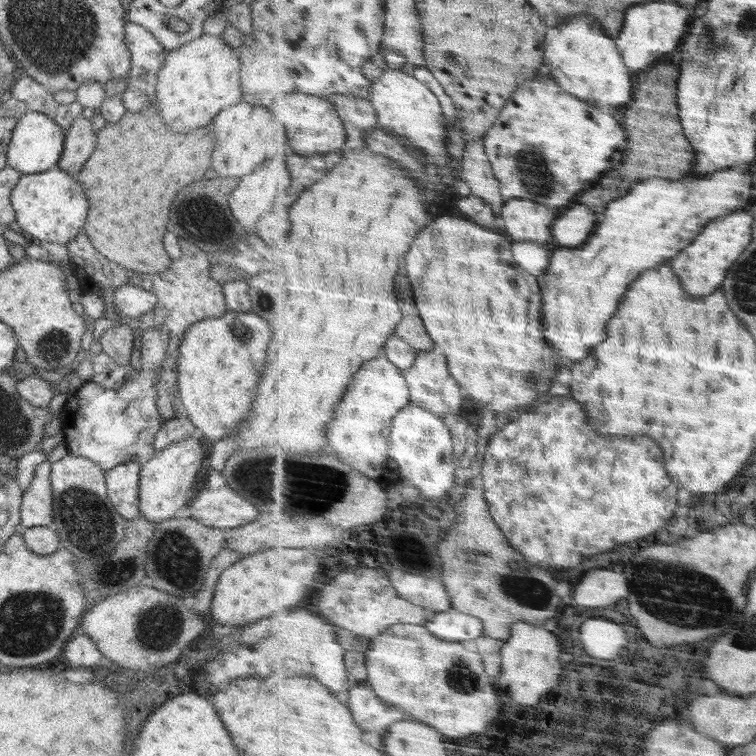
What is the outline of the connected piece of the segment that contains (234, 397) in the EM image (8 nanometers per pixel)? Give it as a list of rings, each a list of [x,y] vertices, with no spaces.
[[[229,310],[220,318],[200,320],[187,328],[177,358],[179,397],[198,435],[205,437],[210,443],[214,444],[238,432],[240,424],[248,418],[252,403],[258,394],[256,388],[260,380],[258,368],[254,364],[264,364],[271,334],[270,324],[260,315]]]

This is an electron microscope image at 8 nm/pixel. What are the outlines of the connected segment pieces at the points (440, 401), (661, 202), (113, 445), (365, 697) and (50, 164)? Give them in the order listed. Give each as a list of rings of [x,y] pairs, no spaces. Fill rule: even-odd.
[[[436,347],[436,350],[420,352],[416,366],[406,371],[408,382],[410,382],[410,401],[416,406],[427,408],[436,414],[446,416],[449,414],[461,414],[464,408],[464,396],[462,396],[462,386],[458,380],[450,374],[448,368],[448,358],[444,350]]]
[[[732,168],[728,172],[696,180],[646,180],[622,200],[609,204],[608,216],[601,218],[594,236],[582,247],[560,247],[562,250],[556,251],[546,273],[546,292],[556,294],[554,310],[560,308],[556,316],[560,330],[546,328],[545,337],[557,350],[562,368],[570,368],[574,362],[586,360],[592,350],[608,338],[606,326],[618,312],[630,284],[636,282],[640,274],[678,256],[713,220],[748,206],[754,186],[750,172],[744,168]],[[574,318],[580,318],[586,328],[576,328]]]
[[[147,328],[140,335],[140,370],[130,370],[128,381],[115,389],[101,391],[98,385],[86,381],[76,390],[61,412],[61,433],[66,442],[68,454],[82,456],[92,460],[106,472],[119,464],[139,462],[144,464],[155,455],[154,438],[158,432],[163,418],[159,413],[156,402],[156,374],[148,368],[144,370],[144,342],[154,342],[158,346],[169,345],[169,334],[166,329]],[[146,338],[146,340],[144,340]]]
[[[355,683],[350,690],[350,708],[356,712],[356,722],[360,728],[368,732],[384,732],[392,724],[399,723],[406,718],[406,712],[398,706],[388,706],[384,700],[378,698],[376,689],[364,683]]]
[[[26,111],[13,128],[7,146],[7,165],[20,174],[37,174],[51,170],[56,166],[64,148],[65,135],[61,126],[45,114]]]

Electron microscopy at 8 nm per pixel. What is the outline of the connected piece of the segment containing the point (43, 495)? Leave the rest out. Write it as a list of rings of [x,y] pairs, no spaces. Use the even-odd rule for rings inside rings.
[[[50,461],[38,464],[31,485],[23,492],[20,512],[21,524],[26,528],[52,527],[54,502],[50,473]]]

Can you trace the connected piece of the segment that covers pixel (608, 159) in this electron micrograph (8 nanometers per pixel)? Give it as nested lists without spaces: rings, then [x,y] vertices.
[[[539,75],[532,80],[532,84],[528,82],[519,88],[518,94],[511,98],[485,139],[494,174],[502,183],[504,198],[507,201],[533,200],[550,208],[570,204],[582,192],[592,188],[592,184],[600,180],[606,170],[620,168],[624,164],[628,144],[628,134],[614,116],[564,90],[556,79],[548,75]]]

